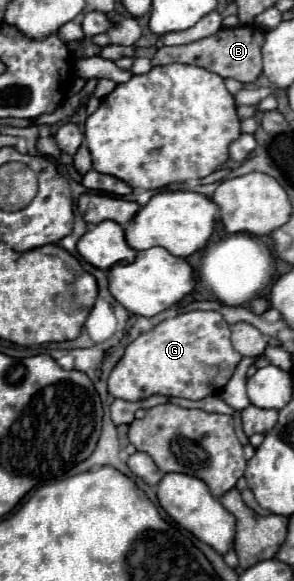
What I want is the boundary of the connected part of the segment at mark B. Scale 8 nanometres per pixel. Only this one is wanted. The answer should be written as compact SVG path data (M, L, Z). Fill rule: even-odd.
M243 25L243 27L233 27L227 29L223 27L219 33L187 43L187 45L177 45L177 47L161 47L151 59L151 65L169 65L169 63L187 63L187 65L197 65L207 71L213 71L221 77L231 77L241 83L253 83L261 75L261 47L265 41L265 31L257 25Z

